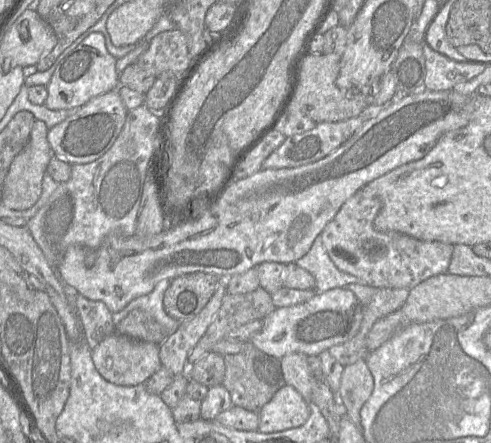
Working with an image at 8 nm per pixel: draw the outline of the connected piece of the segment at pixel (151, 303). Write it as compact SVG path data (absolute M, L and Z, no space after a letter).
M169 279L161 280L150 293L133 299L123 310L113 313L114 324L117 325L132 310L139 309L148 312L158 323L164 326L168 335L175 332L181 322L170 317L163 306L164 293L170 285L170 281Z

